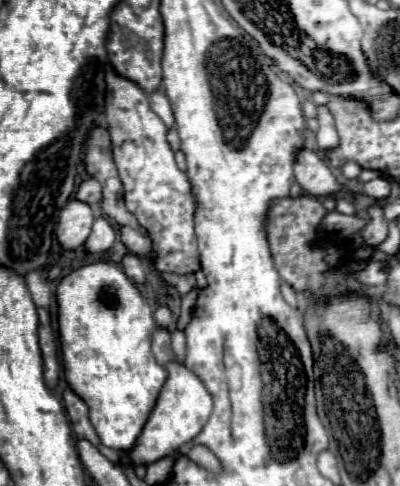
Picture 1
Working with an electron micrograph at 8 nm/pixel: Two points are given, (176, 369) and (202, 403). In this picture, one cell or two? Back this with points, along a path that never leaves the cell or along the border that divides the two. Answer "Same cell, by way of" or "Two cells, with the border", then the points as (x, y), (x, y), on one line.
Same cell, by way of (190, 388)

